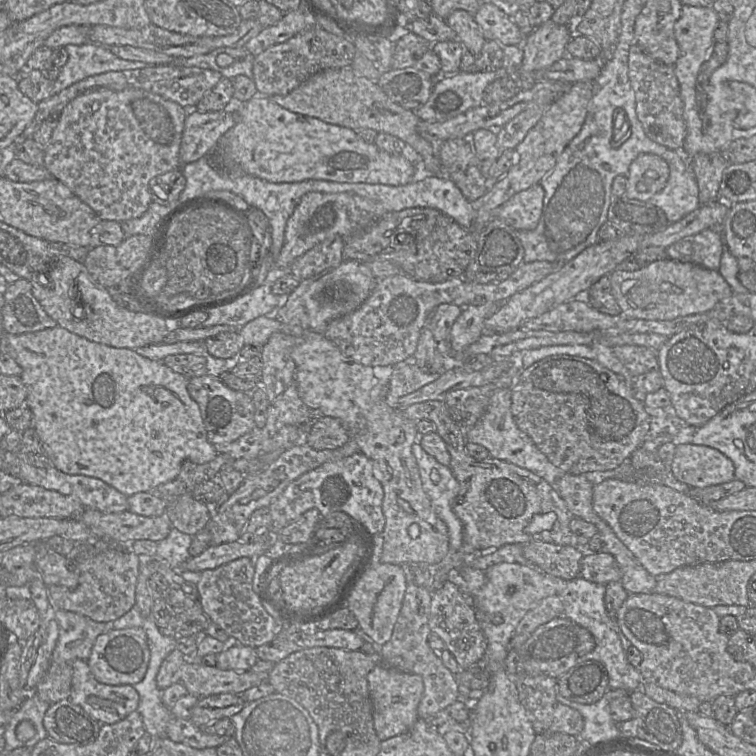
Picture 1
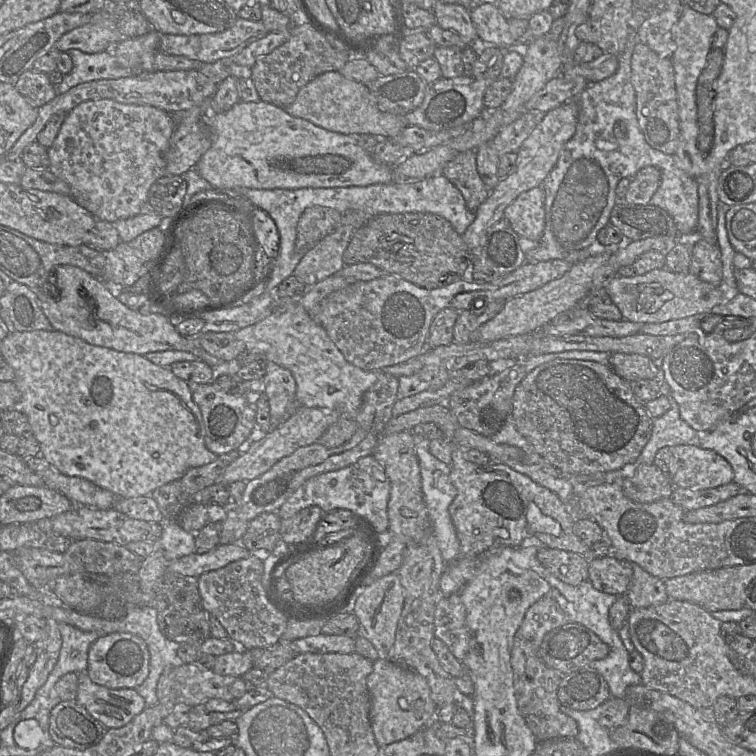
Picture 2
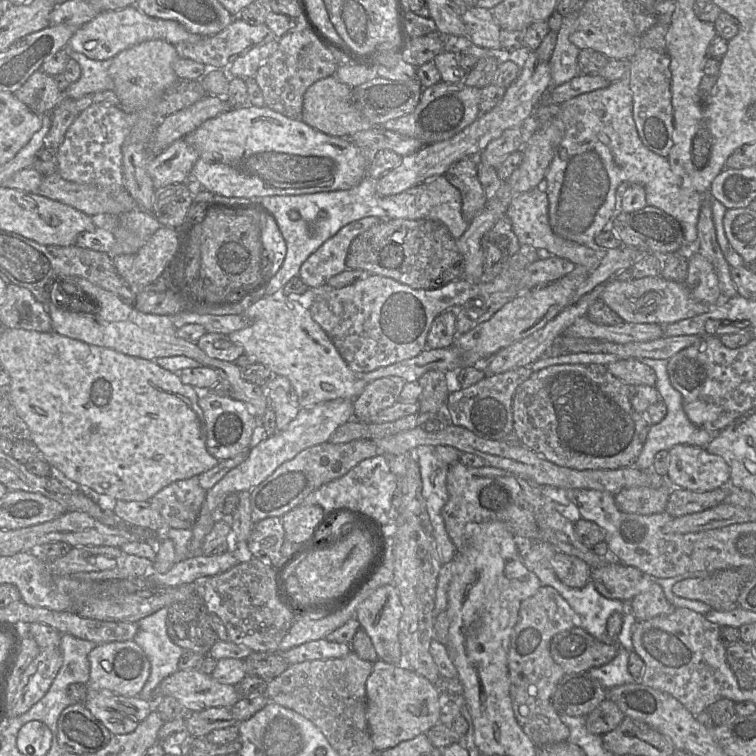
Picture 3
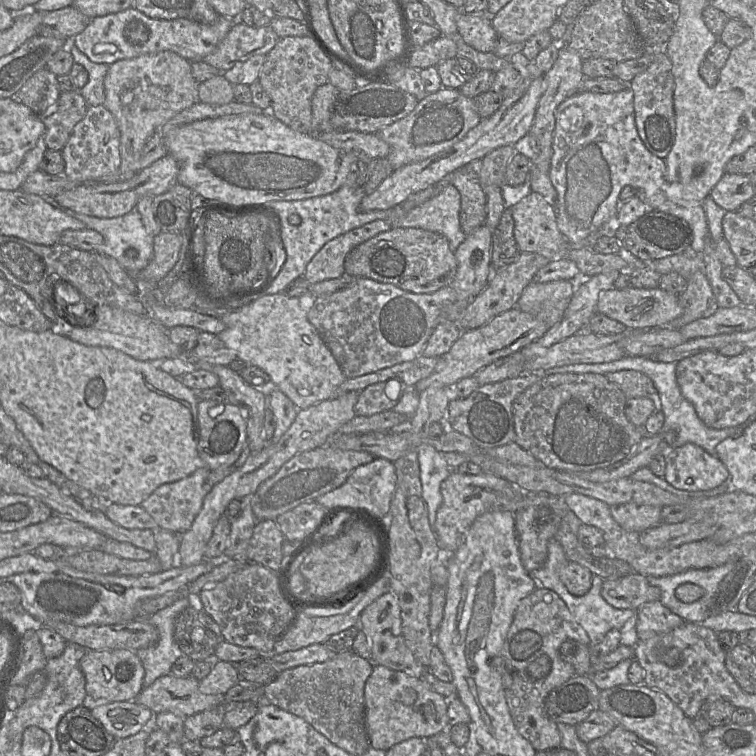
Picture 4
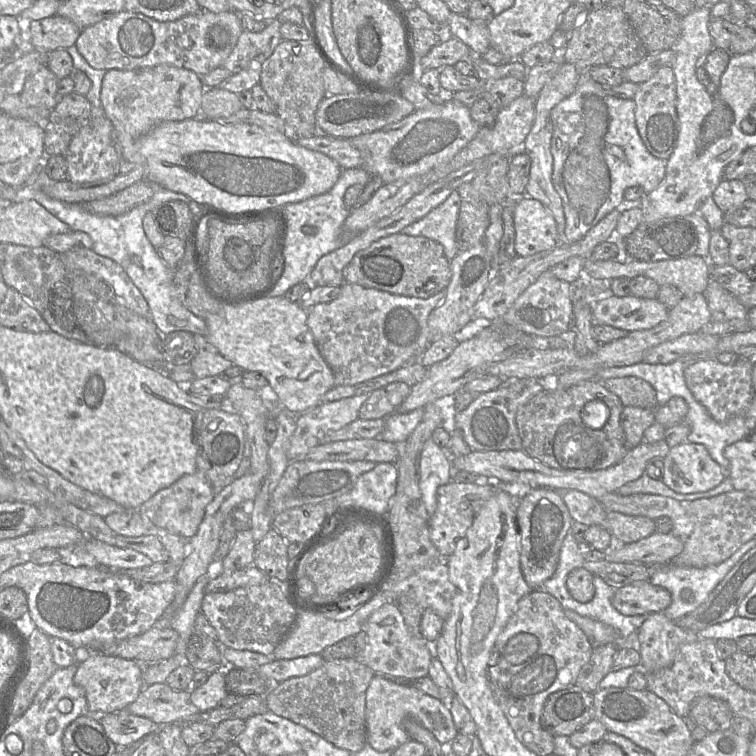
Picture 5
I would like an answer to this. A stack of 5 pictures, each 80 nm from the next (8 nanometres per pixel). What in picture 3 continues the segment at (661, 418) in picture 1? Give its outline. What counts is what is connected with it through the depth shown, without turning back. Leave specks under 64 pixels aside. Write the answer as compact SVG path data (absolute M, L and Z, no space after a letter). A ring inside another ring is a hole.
M639 359L642 363L652 368L656 374L655 388L667 407L667 414L663 420L650 426L645 445L635 462L639 470L652 470L655 455L662 451L669 451L676 445L691 445L706 449L706 447L718 437L720 431L705 430L695 426L687 417L683 409L682 395L672 386L667 372L667 360L662 359Z

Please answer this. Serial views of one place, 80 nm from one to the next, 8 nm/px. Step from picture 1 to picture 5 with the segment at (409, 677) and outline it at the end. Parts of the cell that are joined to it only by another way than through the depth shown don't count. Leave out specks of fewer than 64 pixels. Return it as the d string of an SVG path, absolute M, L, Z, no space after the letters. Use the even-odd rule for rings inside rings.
M375 673L366 691L367 740L375 750L395 750L411 738L403 727L407 717L414 718L443 746L449 745L458 731L453 722L448 703L431 697L412 685L400 685Z

